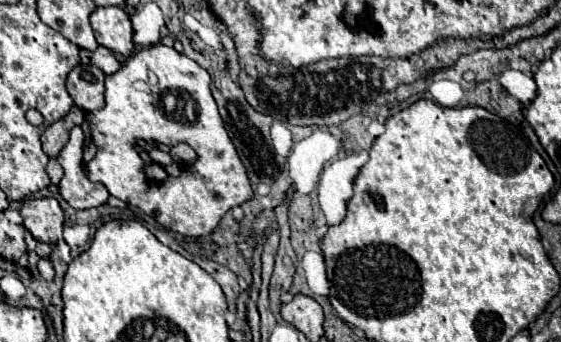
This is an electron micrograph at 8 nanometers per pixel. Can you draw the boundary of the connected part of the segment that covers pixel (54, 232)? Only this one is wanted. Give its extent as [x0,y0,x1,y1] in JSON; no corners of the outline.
[21,199,63,243]

